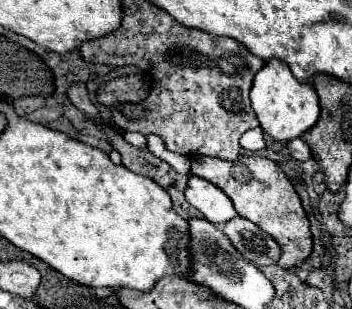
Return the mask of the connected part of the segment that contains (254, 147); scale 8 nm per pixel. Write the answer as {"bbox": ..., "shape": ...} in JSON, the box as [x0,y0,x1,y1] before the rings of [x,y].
{"bbox":[239,127,265,151],"shape":[[[261,127],[257,129],[249,129],[247,133],[243,133],[243,137],[239,139],[241,147],[247,151],[261,151],[265,147],[265,139],[263,139],[263,131]]]}

